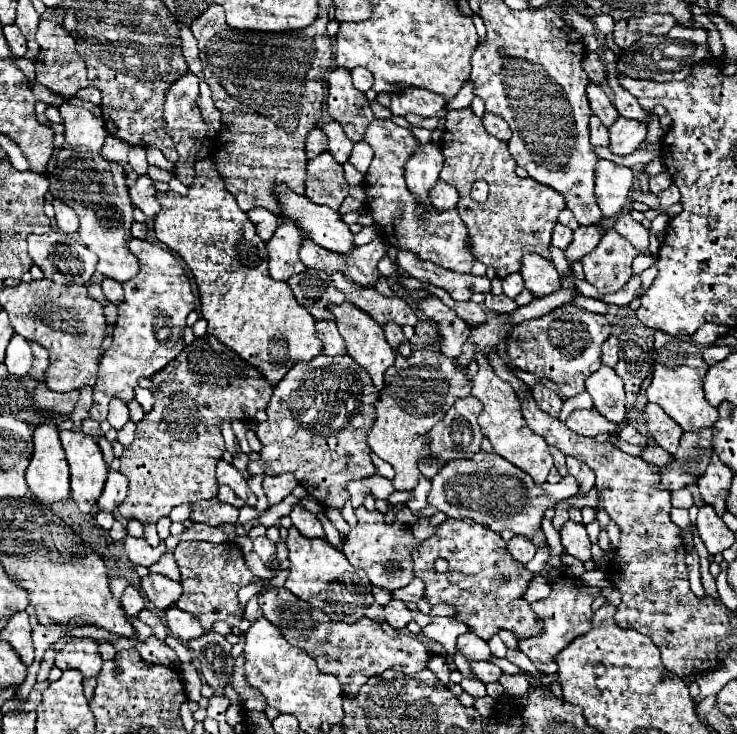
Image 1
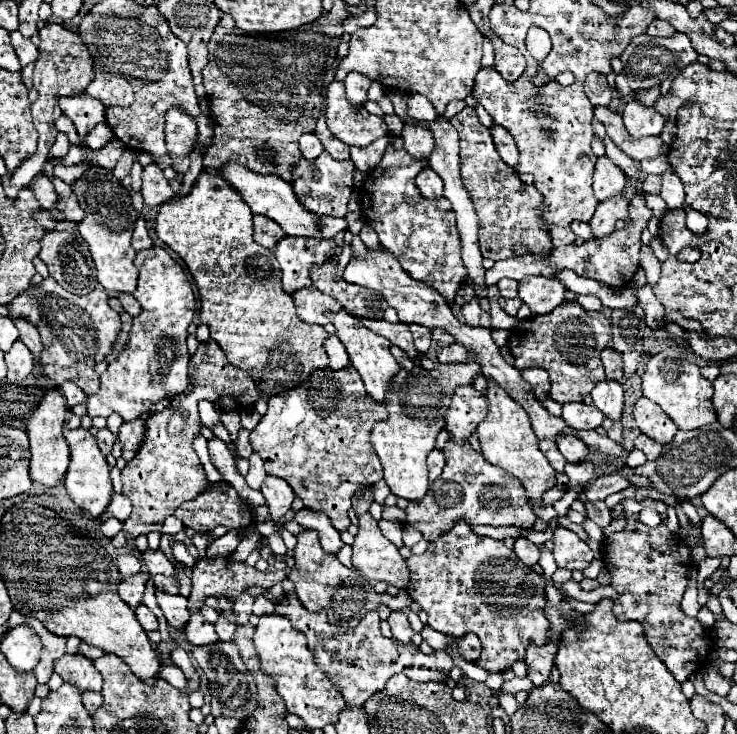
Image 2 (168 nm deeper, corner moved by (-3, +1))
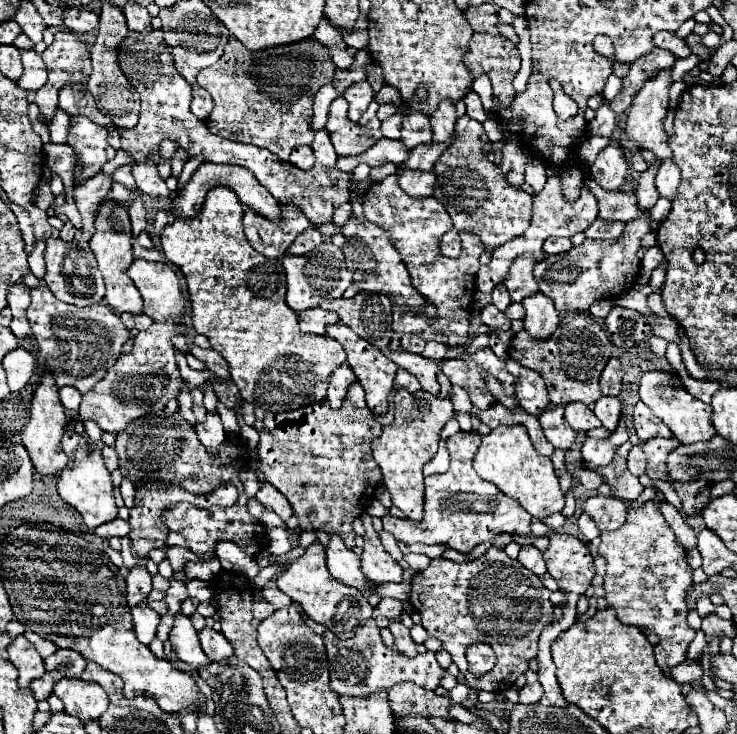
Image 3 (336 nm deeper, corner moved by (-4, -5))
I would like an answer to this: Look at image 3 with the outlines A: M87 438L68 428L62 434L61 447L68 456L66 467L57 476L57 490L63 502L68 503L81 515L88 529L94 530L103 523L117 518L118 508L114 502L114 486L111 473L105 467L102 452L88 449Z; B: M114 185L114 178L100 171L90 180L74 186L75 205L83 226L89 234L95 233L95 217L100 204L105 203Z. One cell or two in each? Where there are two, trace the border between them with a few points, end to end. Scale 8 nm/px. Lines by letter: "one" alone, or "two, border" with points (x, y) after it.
A: one
B: one

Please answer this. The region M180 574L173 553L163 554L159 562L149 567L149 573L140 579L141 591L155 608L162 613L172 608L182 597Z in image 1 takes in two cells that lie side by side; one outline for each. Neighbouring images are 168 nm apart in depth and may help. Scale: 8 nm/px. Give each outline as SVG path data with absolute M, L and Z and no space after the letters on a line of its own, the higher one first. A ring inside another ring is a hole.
M167 551L160 558L159 562L149 567L149 573L166 576L166 578L170 578L170 580L174 580L175 582L180 581L181 578L173 553L168 553Z
M148 573L145 578L140 579L141 591L155 608L162 613L172 608L182 597L183 589L180 582L175 582L160 574Z

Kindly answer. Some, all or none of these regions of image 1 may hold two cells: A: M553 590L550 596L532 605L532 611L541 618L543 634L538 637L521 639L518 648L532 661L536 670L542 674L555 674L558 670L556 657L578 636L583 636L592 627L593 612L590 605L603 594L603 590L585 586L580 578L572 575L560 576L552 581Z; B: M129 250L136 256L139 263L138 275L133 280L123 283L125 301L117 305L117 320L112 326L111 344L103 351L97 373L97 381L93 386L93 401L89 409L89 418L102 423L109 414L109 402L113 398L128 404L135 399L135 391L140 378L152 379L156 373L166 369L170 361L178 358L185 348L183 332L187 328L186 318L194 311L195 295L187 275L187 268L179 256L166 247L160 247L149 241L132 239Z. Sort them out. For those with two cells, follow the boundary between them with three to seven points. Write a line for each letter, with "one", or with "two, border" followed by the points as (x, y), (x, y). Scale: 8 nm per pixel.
A: one
B: one

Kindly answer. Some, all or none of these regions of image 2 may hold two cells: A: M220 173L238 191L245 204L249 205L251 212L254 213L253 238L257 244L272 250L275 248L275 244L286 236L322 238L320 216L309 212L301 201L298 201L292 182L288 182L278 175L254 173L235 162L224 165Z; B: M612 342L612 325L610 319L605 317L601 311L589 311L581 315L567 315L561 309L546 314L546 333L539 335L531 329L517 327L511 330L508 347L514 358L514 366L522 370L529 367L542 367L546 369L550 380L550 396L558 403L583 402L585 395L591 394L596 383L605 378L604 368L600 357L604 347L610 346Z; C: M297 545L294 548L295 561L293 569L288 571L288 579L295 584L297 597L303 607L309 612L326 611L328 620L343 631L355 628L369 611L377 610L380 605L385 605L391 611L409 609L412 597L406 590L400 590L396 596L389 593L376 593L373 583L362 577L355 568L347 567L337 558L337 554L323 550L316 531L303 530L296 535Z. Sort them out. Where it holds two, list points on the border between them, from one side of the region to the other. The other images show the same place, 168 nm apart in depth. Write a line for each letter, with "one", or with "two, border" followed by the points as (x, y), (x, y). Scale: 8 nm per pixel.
A: two, border (254, 214), (266, 215), (286, 235)
B: one
C: one

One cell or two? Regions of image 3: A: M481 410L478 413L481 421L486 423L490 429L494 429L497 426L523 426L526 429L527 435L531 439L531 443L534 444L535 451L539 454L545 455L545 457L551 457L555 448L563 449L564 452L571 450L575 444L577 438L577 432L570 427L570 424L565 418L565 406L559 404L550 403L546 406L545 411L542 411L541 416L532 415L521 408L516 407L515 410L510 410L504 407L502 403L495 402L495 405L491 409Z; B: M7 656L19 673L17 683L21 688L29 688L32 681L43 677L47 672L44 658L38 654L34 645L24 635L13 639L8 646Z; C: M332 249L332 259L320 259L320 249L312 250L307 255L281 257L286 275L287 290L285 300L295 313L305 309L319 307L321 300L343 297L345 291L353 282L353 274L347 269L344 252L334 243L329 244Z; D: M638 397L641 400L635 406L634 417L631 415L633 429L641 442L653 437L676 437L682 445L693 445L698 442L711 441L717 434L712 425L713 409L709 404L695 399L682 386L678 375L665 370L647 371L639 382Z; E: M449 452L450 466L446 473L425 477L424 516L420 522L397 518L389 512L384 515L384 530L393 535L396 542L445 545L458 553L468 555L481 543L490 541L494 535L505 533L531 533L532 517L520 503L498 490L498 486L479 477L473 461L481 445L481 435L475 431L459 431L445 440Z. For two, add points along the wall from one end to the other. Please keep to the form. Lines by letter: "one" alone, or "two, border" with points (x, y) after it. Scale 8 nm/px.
A: two, border (538, 416), (537, 419), (543, 435), (555, 447)
B: one
C: one
D: two, border (640, 402), (643, 402), (666, 425), (673, 435)
E: one

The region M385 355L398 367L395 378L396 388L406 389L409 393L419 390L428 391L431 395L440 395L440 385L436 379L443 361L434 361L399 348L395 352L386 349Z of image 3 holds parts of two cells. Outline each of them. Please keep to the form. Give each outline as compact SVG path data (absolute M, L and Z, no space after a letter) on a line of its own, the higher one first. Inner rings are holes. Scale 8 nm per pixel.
M401 348L395 352L386 349L384 353L398 368L414 375L420 383L421 390L428 391L434 396L440 395L440 385L436 377L441 370L443 361L426 359L421 357L421 354L406 352Z
M398 368L395 378L396 388L406 389L409 393L415 393L421 390L420 383L411 373L406 370Z

